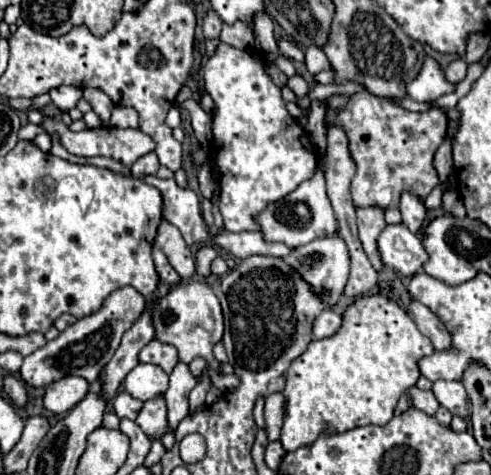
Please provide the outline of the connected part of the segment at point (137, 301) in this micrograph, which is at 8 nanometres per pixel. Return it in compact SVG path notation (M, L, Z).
M121 287L121 289L113 291L103 301L99 311L77 319L57 339L49 341L45 347L27 355L21 365L21 371L19 371L21 379L33 387L45 387L45 385L53 383L55 379L61 379L63 375L79 375L79 377L87 379L89 383L93 383L99 377L99 371L115 355L117 347L121 345L123 333L145 311L145 305L147 305L147 299L133 287Z

